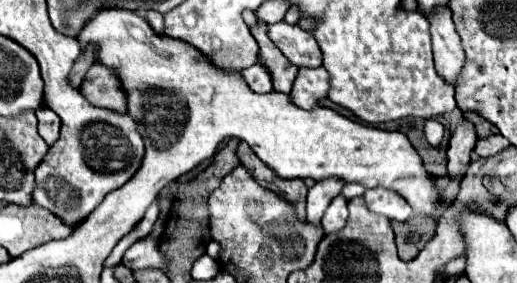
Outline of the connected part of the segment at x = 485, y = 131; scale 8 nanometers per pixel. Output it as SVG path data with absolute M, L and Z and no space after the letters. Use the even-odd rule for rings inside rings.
M464 113L466 119L470 119L474 125L476 125L476 131L478 131L478 137L488 137L492 133L498 133L498 129L490 123L490 121L484 121L484 117L480 117L480 113Z

